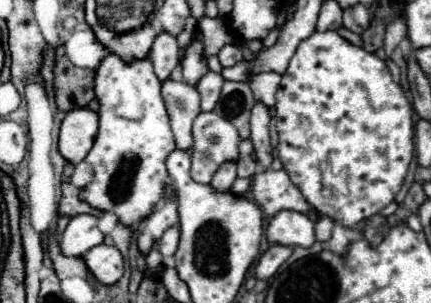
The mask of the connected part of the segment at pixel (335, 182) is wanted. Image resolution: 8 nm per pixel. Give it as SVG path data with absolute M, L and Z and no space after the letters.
M337 31L313 33L299 43L277 91L275 121L279 133L279 159L293 185L313 209L329 215L343 227L353 227L377 215L395 199L415 153L413 109L403 89L393 83L383 59L349 43Z

